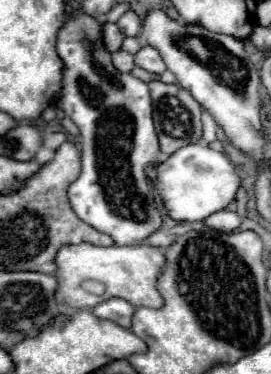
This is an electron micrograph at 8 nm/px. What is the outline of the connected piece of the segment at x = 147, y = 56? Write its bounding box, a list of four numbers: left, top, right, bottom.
[134,47,166,75]

